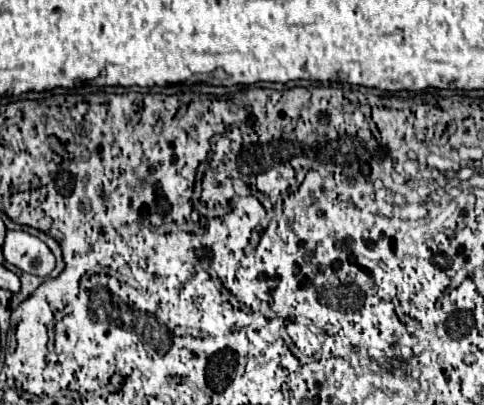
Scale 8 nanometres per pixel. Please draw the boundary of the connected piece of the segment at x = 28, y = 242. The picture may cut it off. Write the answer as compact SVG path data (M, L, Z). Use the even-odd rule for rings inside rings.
M7 231L3 255L9 263L31 275L47 277L55 269L55 257L51 249L41 239L25 231Z

